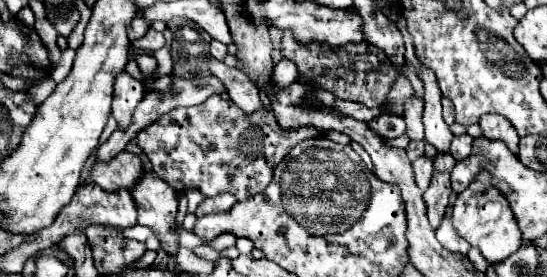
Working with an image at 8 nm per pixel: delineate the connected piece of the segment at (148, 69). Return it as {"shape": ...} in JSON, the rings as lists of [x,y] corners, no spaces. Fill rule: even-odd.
{"shape":[[[138,55],[138,57],[136,57],[136,63],[138,63],[140,71],[142,71],[144,77],[146,77],[146,79],[144,79],[146,89],[152,89],[150,83],[154,81],[152,73],[154,73],[154,69],[156,69],[156,59],[154,59],[154,57],[148,57],[148,55]]]}

